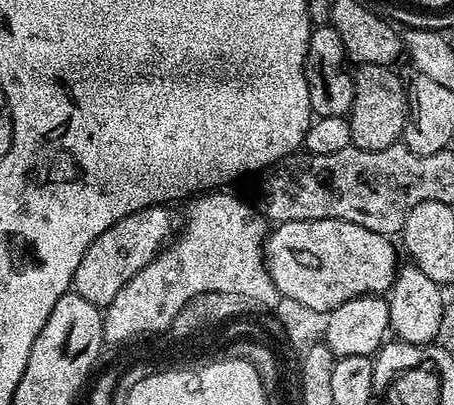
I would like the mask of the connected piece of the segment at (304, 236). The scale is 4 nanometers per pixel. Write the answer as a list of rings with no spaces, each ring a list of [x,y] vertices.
[[[298,220],[276,223],[270,229],[265,259],[280,297],[328,313],[358,296],[390,293],[401,264],[391,243],[388,237],[353,222]]]

